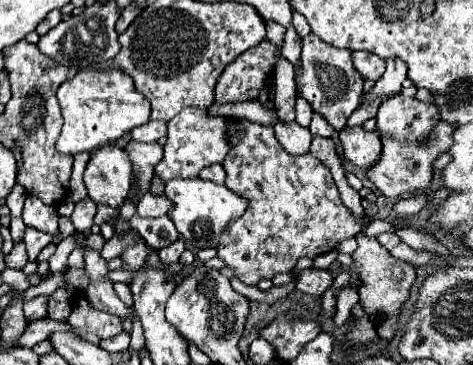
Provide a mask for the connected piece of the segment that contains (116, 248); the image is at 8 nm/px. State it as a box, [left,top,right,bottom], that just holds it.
[100,230,138,260]

